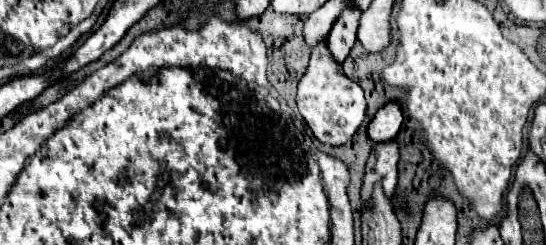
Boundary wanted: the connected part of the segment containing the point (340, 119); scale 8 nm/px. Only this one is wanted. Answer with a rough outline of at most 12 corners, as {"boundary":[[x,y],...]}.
{"boundary":[[326,42],[312,50],[296,102],[322,144],[350,142],[366,116],[362,88]]}

